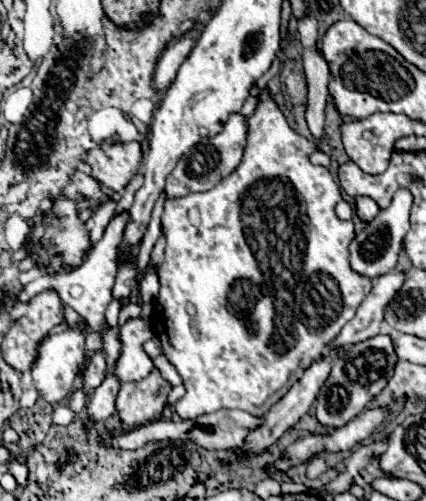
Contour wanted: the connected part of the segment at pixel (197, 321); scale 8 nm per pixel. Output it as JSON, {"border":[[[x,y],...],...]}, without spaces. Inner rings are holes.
{"border":[[[264,90],[260,94],[260,102],[258,102],[254,116],[246,120],[246,152],[242,156],[242,164],[230,176],[226,176],[226,180],[222,180],[208,192],[198,192],[198,194],[188,194],[176,200],[166,200],[164,214],[162,214],[166,250],[164,250],[164,262],[160,264],[160,270],[158,270],[158,276],[160,276],[158,304],[162,306],[164,320],[156,324],[156,330],[162,342],[164,356],[176,366],[178,374],[182,376],[182,384],[186,388],[186,394],[176,402],[176,414],[180,418],[196,418],[200,414],[216,412],[222,408],[238,408],[254,416],[266,414],[268,408],[276,404],[288,392],[288,388],[302,376],[302,372],[314,360],[318,360],[318,356],[322,356],[324,348],[338,336],[342,326],[356,314],[356,308],[370,292],[372,280],[350,268],[348,246],[356,236],[354,222],[340,220],[334,212],[336,202],[342,200],[340,186],[334,182],[328,168],[314,166],[310,162],[310,154],[314,150],[318,150],[316,142],[296,134],[288,126],[276,102],[270,98],[268,90]]]}

